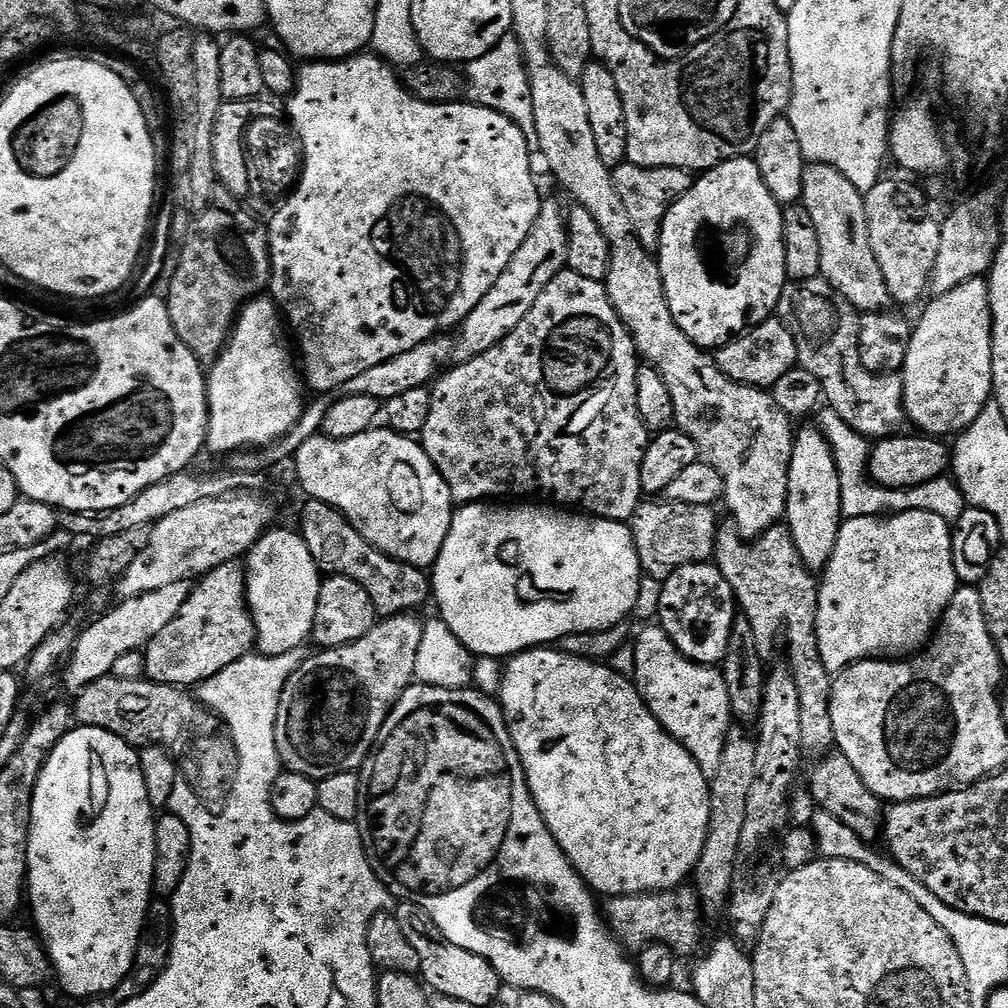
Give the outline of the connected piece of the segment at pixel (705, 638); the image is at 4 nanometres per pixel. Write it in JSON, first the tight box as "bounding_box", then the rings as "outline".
{"bounding_box":[659,563,738,666],"outline":[[[715,563],[687,564],[668,580],[659,585],[660,588],[660,620],[659,627],[674,642],[676,651],[680,652],[695,664],[716,666],[723,661],[728,643],[730,630],[738,615],[736,595],[720,573]]]}

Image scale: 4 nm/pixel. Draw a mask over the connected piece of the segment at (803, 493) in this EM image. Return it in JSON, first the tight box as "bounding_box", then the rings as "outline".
{"bounding_box":[786,428,843,573],"outline":[[[804,428],[801,432],[799,429],[794,436],[790,458],[786,527],[809,572],[823,573],[830,562],[830,556],[834,554],[834,542],[838,542],[843,511],[840,471],[829,437],[824,437],[816,428]]]}

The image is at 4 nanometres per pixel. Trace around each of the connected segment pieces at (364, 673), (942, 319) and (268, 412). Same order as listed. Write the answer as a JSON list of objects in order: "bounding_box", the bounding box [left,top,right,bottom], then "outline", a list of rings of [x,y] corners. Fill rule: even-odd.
[{"bounding_box":[276,614,425,782],"outline":[[[405,614],[381,619],[372,627],[370,634],[366,634],[358,642],[347,644],[341,648],[326,648],[317,651],[317,656],[309,655],[298,666],[298,670],[294,670],[294,674],[290,674],[290,678],[282,690],[282,698],[278,702],[278,722],[276,723],[276,745],[278,746],[280,763],[287,771],[297,772],[319,782],[334,774],[356,772],[363,769],[380,739],[380,731],[384,725],[384,719],[388,717],[389,712],[392,711],[393,706],[398,702],[400,695],[414,682],[415,658],[418,655],[418,646],[422,646],[422,634],[425,626],[425,621],[421,618],[419,620],[418,617],[419,615],[416,614]]]},{"bounding_box":[902,279,992,438],"outline":[[[987,279],[962,282],[935,301],[936,309],[921,318],[912,329],[912,341],[906,350],[902,369],[904,382],[904,415],[917,424],[926,436],[952,438],[964,432],[982,414],[992,395],[992,299],[988,297]]]},{"bounding_box":[206,298,306,454],"outline":[[[257,298],[241,308],[228,343],[206,376],[206,448],[209,453],[240,454],[245,450],[263,450],[288,435],[300,420],[306,407],[306,399],[300,393],[302,376],[293,349],[290,344],[288,349],[284,341],[283,332],[286,332],[286,328],[275,300]]]}]

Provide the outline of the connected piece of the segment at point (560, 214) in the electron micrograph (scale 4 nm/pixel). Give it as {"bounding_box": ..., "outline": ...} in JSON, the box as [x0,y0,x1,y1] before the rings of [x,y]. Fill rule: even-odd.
{"bounding_box":[454,199,569,361],"outline":[[[545,199],[540,205],[540,213],[534,226],[530,226],[530,234],[526,234],[526,242],[518,246],[518,254],[514,254],[510,266],[502,270],[498,282],[494,282],[486,298],[482,298],[482,302],[478,302],[474,311],[459,325],[460,340],[458,336],[454,344],[457,361],[472,360],[486,354],[486,350],[501,344],[515,330],[518,322],[522,322],[522,318],[530,314],[534,302],[538,302],[538,294],[542,294],[542,290],[546,290],[546,286],[554,282],[559,272],[565,271],[568,244],[569,223],[565,206],[563,208],[556,200]]]}

